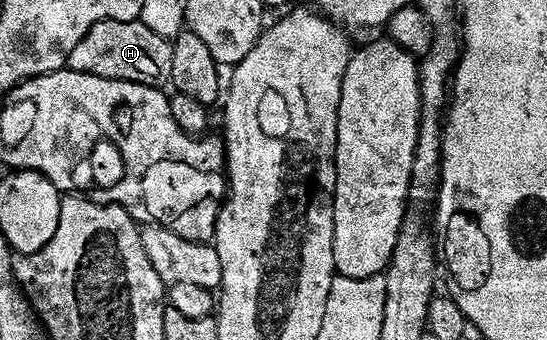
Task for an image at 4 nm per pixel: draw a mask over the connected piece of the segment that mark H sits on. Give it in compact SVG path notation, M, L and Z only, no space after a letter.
M141 21L100 22L79 40L79 48L71 52L68 69L80 74L94 74L118 82L134 82L144 86L165 88L173 81L173 42L155 36Z

